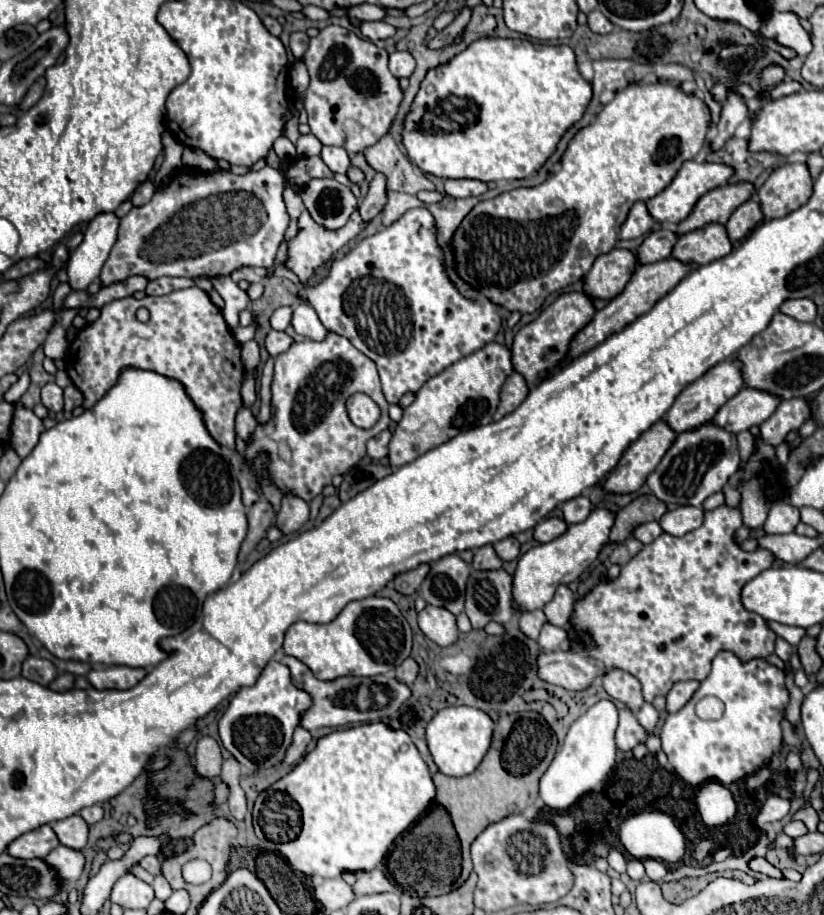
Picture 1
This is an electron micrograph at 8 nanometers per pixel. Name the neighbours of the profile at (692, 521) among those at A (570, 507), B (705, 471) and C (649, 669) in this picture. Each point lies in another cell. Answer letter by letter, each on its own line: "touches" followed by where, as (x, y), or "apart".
A: apart
B: touches (685, 505)
C: touches (688, 531)

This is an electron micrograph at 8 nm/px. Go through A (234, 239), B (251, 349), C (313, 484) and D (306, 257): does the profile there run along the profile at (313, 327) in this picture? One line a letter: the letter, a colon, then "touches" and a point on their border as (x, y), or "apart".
A: apart
B: apart
C: touches (316, 340)
D: apart

